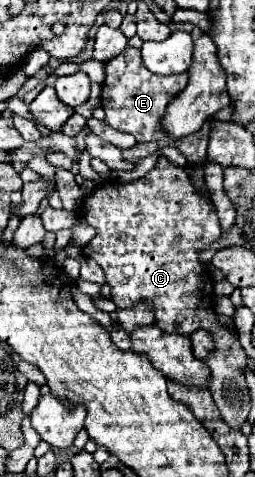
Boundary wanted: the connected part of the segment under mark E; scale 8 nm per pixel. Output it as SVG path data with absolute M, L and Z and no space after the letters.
M128 47L106 63L106 79L102 83L102 109L106 111L104 121L114 129L132 133L138 143L160 139L160 117L186 83L188 73L172 77L156 77L154 73L148 73L140 61L140 49Z

